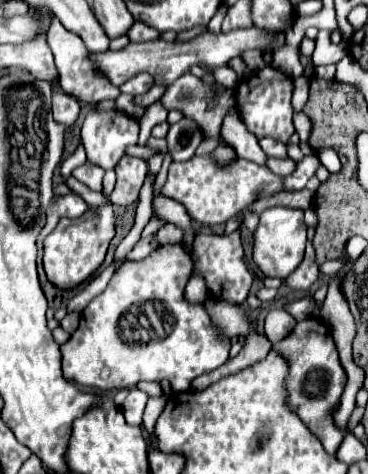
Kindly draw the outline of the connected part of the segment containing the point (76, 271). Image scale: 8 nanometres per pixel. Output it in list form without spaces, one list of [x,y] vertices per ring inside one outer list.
[[[107,170],[105,180],[103,180],[103,194],[107,198],[107,204],[103,208],[91,206],[89,212],[85,212],[83,218],[77,220],[61,220],[57,224],[57,228],[45,238],[43,242],[43,268],[45,274],[49,278],[49,282],[53,282],[59,288],[75,288],[81,282],[85,282],[87,278],[93,276],[93,272],[103,264],[103,258],[107,254],[109,242],[115,236],[115,212],[113,212],[113,204],[109,202],[109,194],[115,186],[115,172]]]

